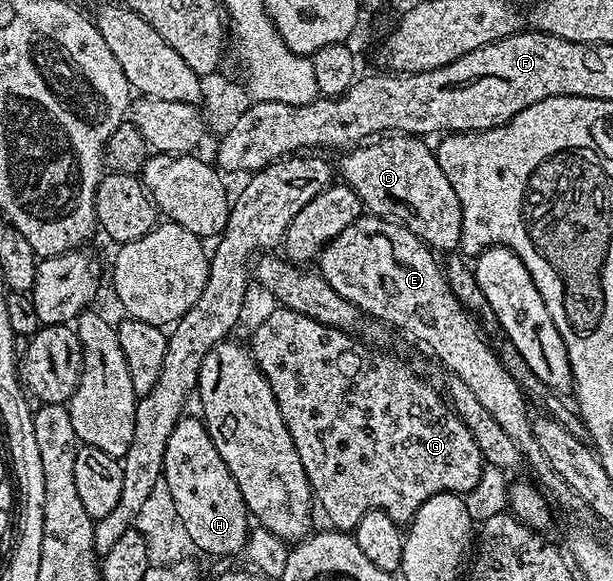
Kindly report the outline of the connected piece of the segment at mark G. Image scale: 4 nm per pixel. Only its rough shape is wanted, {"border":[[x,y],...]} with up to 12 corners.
{"border":[[291,308],[252,334],[332,529],[485,469],[405,361]]}

